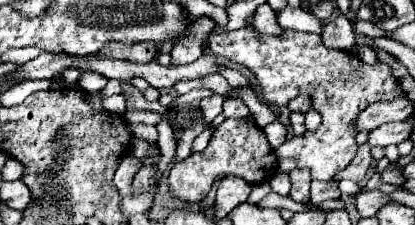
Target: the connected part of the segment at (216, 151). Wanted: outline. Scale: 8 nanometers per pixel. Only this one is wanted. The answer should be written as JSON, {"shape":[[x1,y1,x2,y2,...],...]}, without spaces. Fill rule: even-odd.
{"shape":[[224,119,216,127,216,131,204,151,192,153,186,159,176,161,172,165,168,183,170,183,170,191,174,197,182,199,184,203,200,203,202,199,206,199,206,195,212,187,212,181,218,175,232,173,232,175,238,175,238,177,246,179,248,183,256,185,256,183,268,181,276,173,276,167,278,167,276,155,274,155,272,147,268,145,264,133,254,123,240,123,240,119]]}

